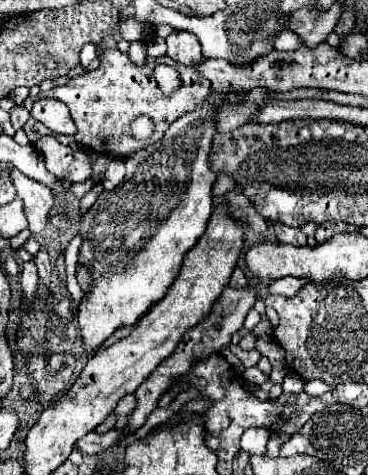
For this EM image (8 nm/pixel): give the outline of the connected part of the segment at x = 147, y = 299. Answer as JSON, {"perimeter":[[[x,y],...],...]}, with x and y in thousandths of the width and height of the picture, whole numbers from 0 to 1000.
{"perimeter":[[[576,189],[565,211],[538,219],[522,236],[495,240],[451,274],[435,303],[397,307],[391,316],[359,324],[342,337],[337,379],[299,404],[283,400],[261,429],[223,455],[212,488],[228,493],[217,518],[217,556],[228,556],[255,585],[255,606],[239,615],[212,648],[212,691],[228,716],[234,745],[250,745],[272,724],[332,686],[370,682],[435,627],[446,627],[457,602],[489,573],[505,531],[533,514],[533,505],[560,484],[565,459],[582,438],[576,392],[587,383],[587,362],[565,345],[576,320],[576,295],[592,282],[592,261],[582,232],[598,232],[614,219],[641,219],[663,211],[674,194],[587,194]]]}

